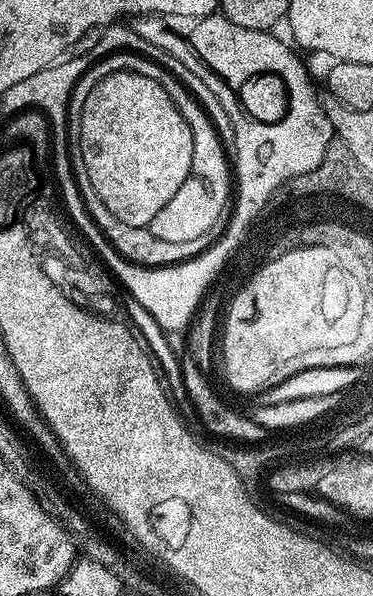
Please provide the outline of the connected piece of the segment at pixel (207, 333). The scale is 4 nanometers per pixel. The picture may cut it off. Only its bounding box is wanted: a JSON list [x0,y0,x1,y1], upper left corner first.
[180,292,268,445]

